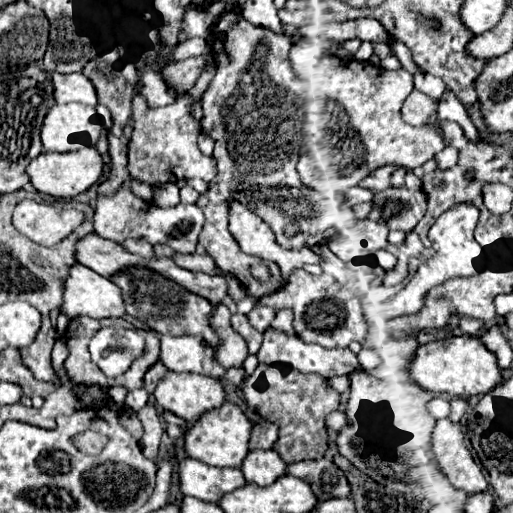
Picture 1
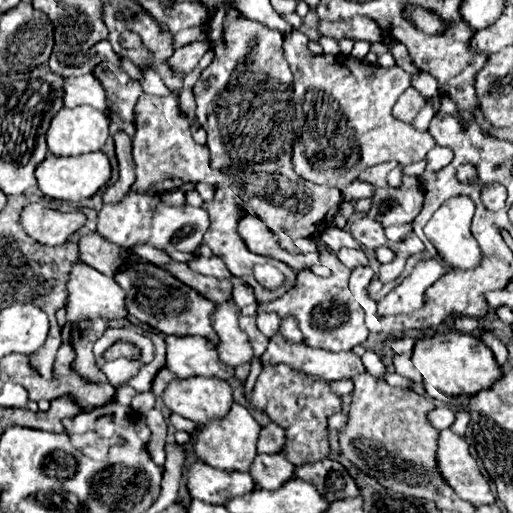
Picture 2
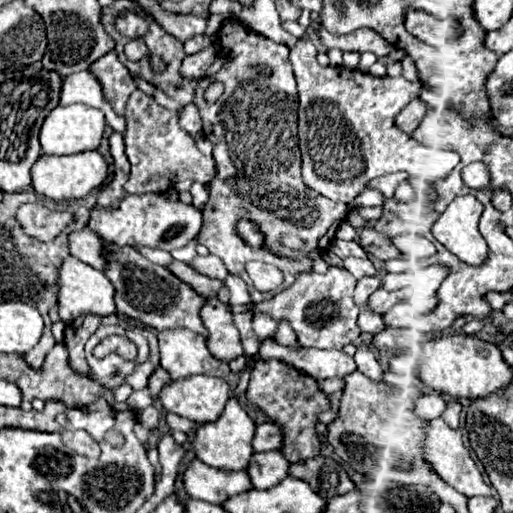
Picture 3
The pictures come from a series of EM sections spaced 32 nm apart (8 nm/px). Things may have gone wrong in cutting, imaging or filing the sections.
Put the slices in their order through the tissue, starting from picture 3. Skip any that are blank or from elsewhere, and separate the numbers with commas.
3, 2, 1

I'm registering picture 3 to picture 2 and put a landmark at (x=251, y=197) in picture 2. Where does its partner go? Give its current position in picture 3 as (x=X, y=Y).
(x=256, y=208)

